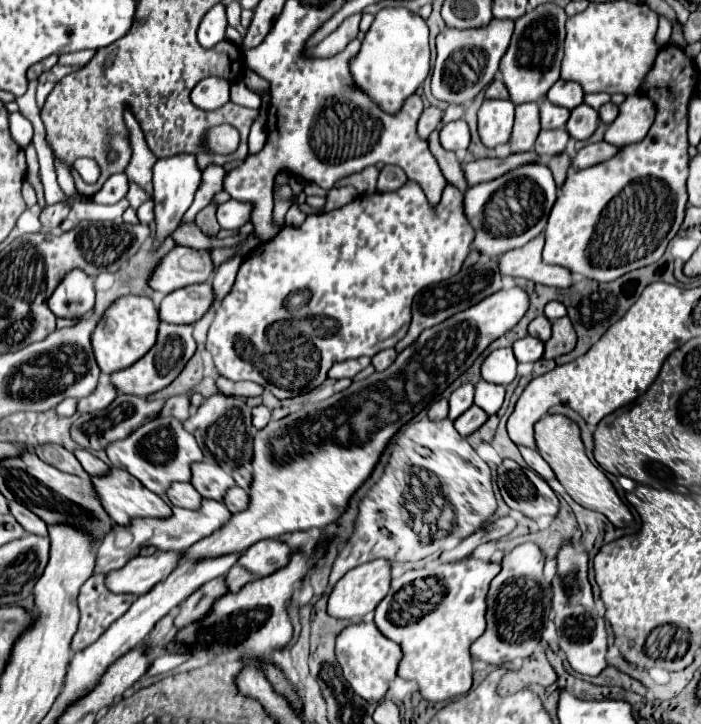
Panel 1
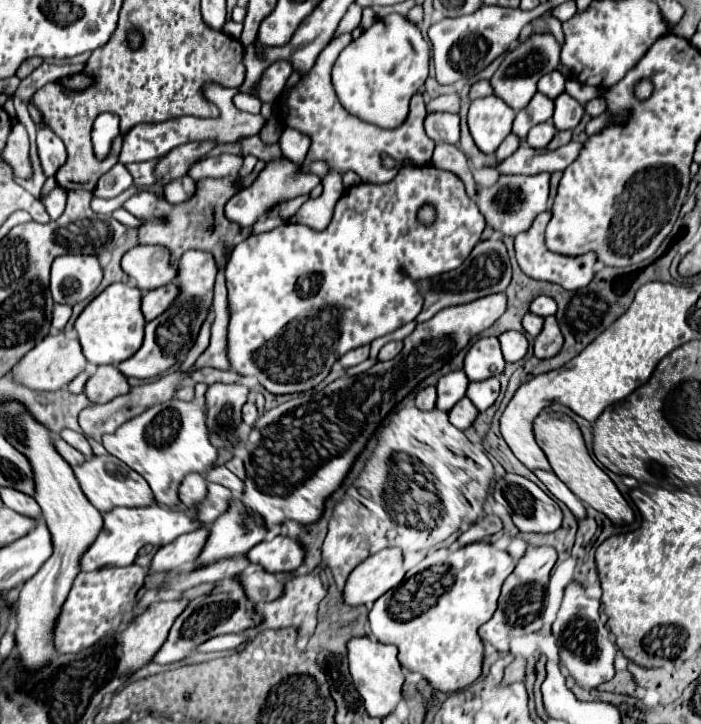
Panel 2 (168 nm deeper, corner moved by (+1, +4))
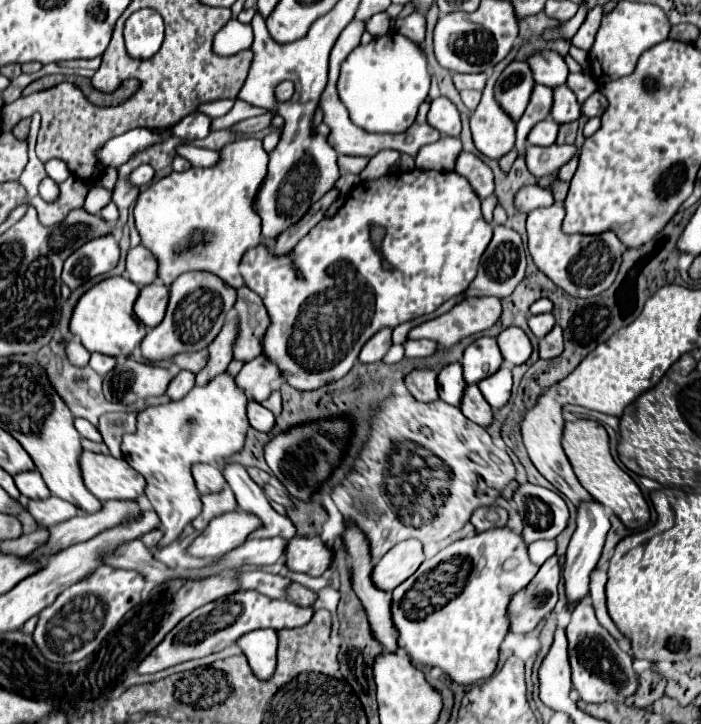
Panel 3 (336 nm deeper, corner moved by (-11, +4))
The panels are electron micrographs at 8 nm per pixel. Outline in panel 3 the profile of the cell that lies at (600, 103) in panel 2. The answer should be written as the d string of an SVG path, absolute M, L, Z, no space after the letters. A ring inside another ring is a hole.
M594 92L594 94L582 104L582 114L588 116L588 118L592 118L592 116L602 116L604 110L606 110L606 106L608 106L606 98L604 98L600 92Z

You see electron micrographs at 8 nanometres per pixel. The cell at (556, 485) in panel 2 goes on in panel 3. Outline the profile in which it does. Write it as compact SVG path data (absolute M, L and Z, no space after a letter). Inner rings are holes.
M592 502L592 506L584 506L584 510L578 510L578 528L570 540L570 546L566 550L566 562L564 562L564 590L566 590L566 600L568 604L576 604L588 596L588 574L596 568L606 532L610 530L608 516L604 514L604 506L598 502Z

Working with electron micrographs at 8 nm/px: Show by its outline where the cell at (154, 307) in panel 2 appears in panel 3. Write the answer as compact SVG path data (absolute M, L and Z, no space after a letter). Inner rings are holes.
M154 282L140 290L138 300L134 304L134 314L144 326L154 328L156 324L160 324L166 306L168 306L168 288Z

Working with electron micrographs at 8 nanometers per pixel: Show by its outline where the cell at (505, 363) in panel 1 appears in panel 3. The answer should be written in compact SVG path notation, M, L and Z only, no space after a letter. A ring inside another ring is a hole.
M482 336L474 340L466 350L460 360L462 366L462 376L466 384L478 384L486 376L492 376L502 364L500 350L496 346L494 338Z

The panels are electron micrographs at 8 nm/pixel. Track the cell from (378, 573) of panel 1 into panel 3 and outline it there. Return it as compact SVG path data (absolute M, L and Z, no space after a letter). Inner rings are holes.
M404 540L396 544L390 552L386 552L386 556L374 566L372 580L380 590L392 592L406 578L410 578L420 568L422 562L424 562L422 542Z

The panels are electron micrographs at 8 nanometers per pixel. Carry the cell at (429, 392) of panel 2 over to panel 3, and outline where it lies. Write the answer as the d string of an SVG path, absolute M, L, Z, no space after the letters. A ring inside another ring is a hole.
M412 370L404 376L404 384L408 392L420 402L438 400L438 384L434 370Z

